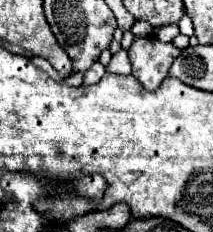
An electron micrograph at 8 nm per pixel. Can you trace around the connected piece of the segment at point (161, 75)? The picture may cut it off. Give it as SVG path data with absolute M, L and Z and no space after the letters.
M140 37L134 39L128 55L132 63L132 75L144 85L144 89L156 91L168 77L168 69L180 55L180 49L174 47L174 43L162 43L156 37Z

